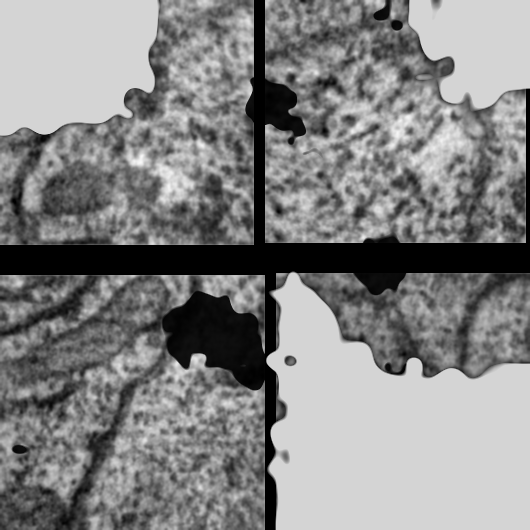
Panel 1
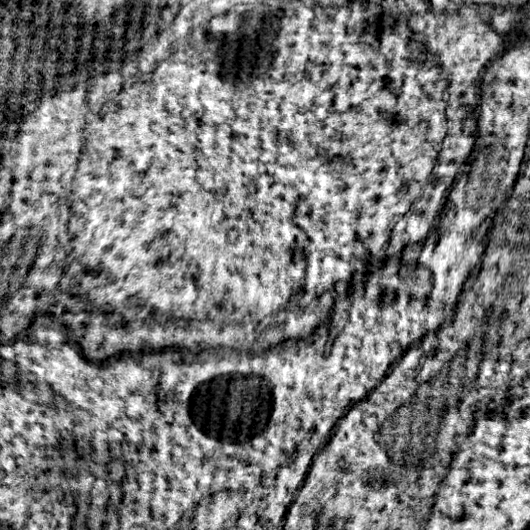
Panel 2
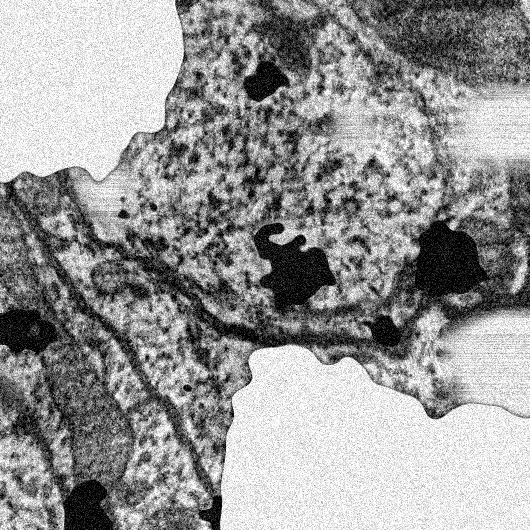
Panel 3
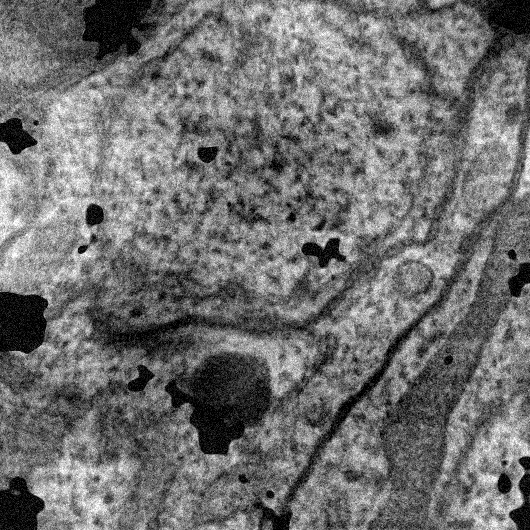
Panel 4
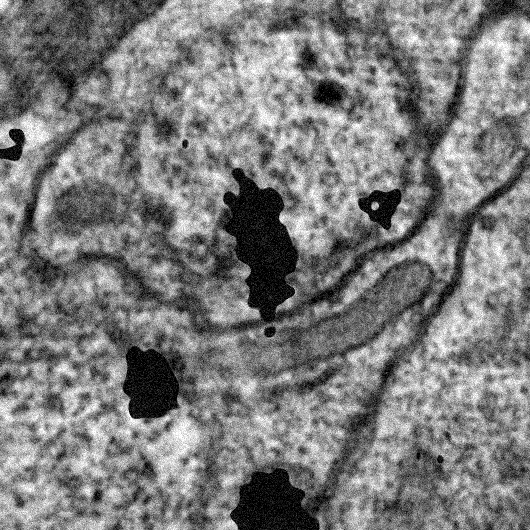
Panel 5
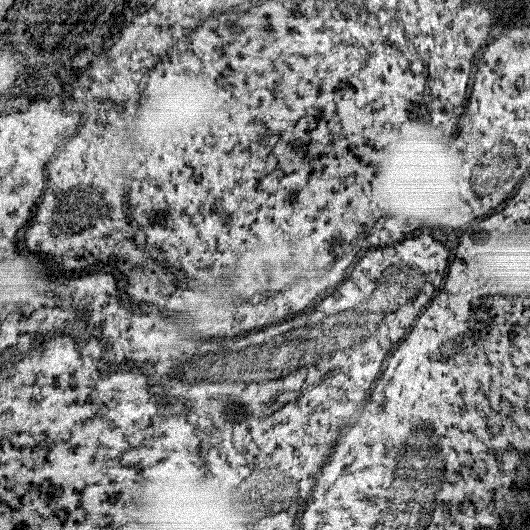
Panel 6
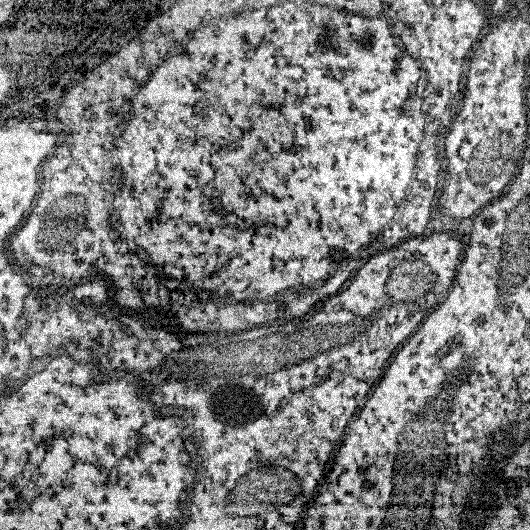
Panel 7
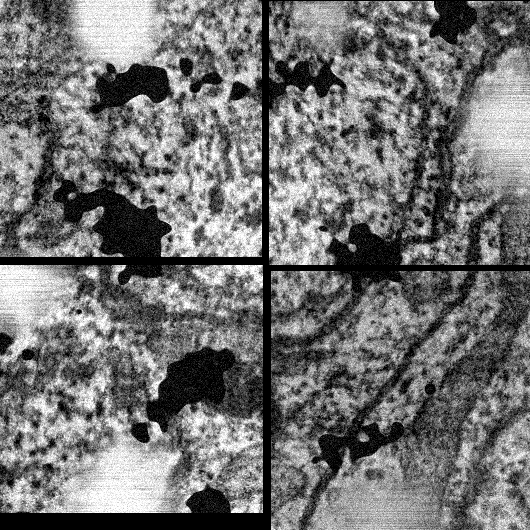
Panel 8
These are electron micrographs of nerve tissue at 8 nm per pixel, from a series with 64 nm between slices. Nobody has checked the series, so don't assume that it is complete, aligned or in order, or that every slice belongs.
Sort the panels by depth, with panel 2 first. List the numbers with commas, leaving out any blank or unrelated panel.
2, 3, 4, 8, 7, 6, 5, 1

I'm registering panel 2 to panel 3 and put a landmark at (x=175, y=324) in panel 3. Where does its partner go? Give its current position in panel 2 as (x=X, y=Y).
(x=350, y=332)

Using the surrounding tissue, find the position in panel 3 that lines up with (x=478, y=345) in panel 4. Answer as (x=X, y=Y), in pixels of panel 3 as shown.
(x=46, y=358)

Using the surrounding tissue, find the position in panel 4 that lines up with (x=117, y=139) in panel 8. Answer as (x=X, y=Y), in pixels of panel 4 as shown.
(x=117, y=147)

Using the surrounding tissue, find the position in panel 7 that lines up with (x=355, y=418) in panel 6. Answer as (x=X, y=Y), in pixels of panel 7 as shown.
(x=360, y=417)

